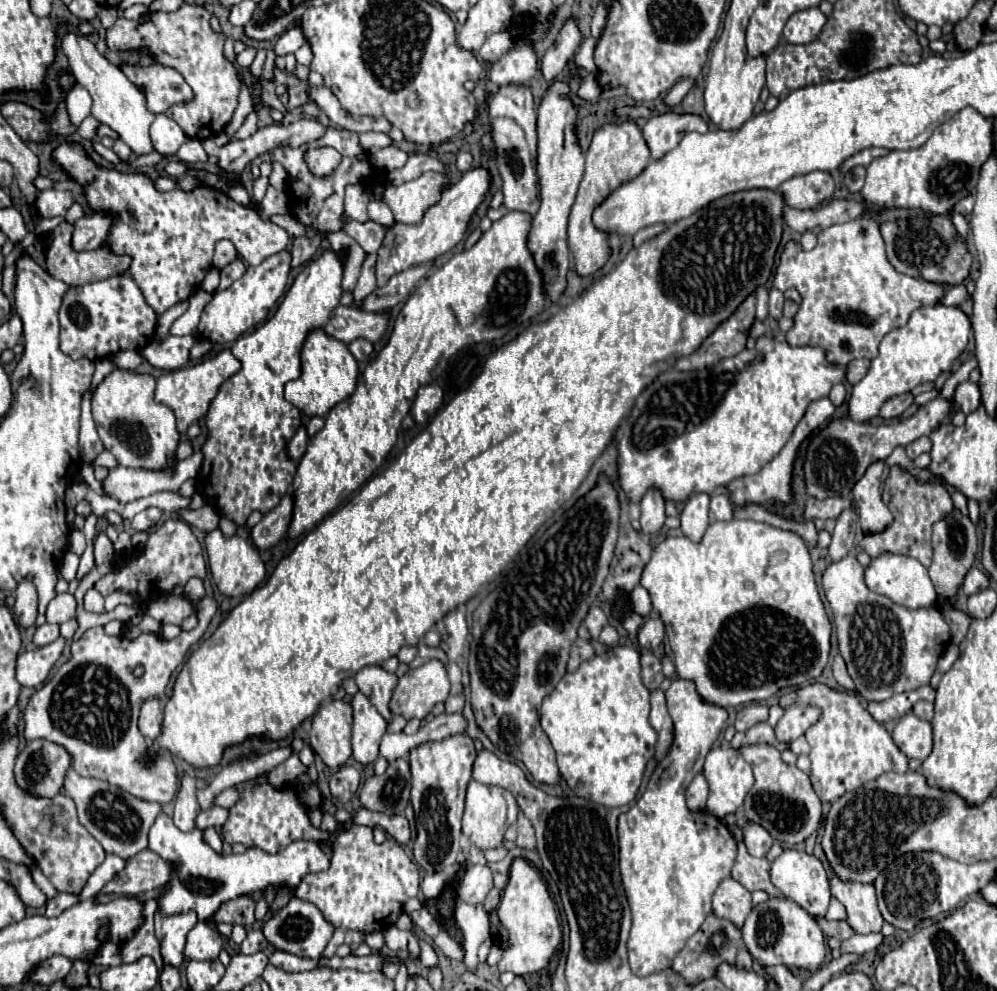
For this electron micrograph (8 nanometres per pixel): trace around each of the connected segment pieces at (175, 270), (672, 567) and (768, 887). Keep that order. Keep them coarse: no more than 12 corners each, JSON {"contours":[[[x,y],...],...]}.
{"contours":[[[78,142],[52,162],[108,214],[104,246],[158,314],[200,290],[214,244],[250,266],[284,228],[224,192],[160,192]],[[796,532],[670,536],[640,584],[730,708],[808,684],[832,626]],[[738,844],[732,878],[748,892],[784,894],[770,882],[770,860],[748,854]]]}

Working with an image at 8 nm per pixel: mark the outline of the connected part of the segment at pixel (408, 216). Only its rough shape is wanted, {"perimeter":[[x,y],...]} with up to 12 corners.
{"perimeter":[[426,172],[400,186],[388,184],[382,202],[400,224],[418,224],[450,184]]}

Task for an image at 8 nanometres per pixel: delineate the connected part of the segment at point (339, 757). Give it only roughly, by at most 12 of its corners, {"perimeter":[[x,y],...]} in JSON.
{"perimeter":[[326,700],[310,746],[328,768],[352,756],[352,706]]}

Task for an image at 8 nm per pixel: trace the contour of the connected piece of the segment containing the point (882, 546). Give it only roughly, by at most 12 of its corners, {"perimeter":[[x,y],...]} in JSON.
{"perimeter":[[892,466],[882,498],[894,522],[862,536],[872,558],[904,554],[928,568],[932,524],[954,510],[948,490]]}

